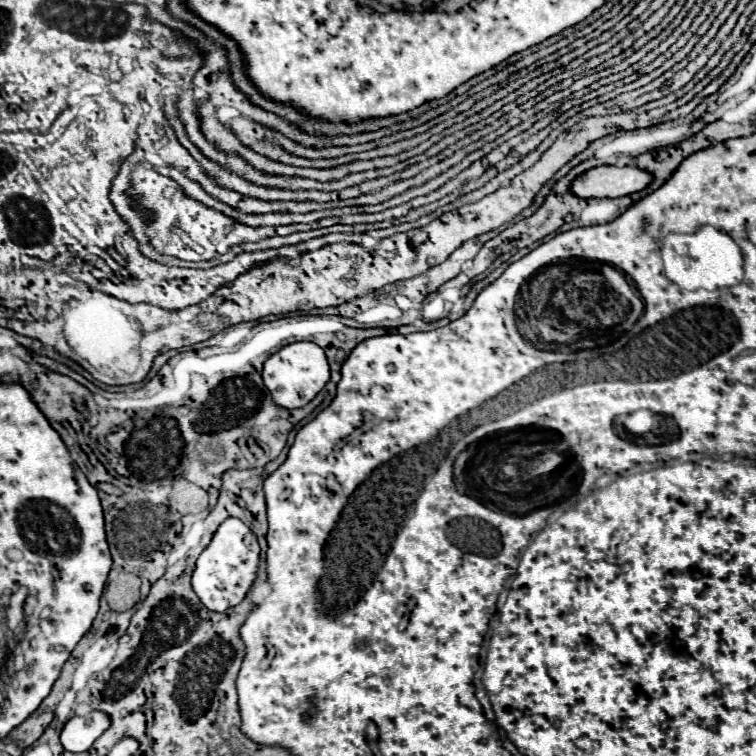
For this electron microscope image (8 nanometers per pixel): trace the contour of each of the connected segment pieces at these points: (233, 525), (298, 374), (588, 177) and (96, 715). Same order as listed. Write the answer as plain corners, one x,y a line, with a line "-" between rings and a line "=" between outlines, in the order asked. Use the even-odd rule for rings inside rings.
229,517
218,527
209,546
197,558
197,568
193,572
193,590
209,610
225,612
243,602
245,594
255,582
257,570
259,570
257,538
239,518
=
293,342
275,352
263,364
263,382
277,406
295,410
309,404
329,382
329,364
323,348
313,342
=
597,166
577,176
571,182
571,192
583,200
619,198
643,190
651,180
653,176
649,172
635,166
625,166
625,168
=
91,712
87,716
73,716
63,732
61,744
67,750
89,750
91,744
111,726
109,716
105,712

